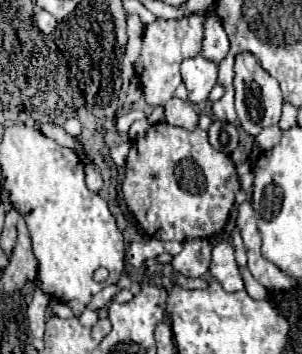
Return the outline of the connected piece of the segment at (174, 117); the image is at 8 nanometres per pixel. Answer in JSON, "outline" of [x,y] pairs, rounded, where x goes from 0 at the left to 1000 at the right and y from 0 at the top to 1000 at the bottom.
{"outline":[[[573,271],[540,305],[546,305],[546,345],[553,350],[599,356],[599,362],[619,362],[619,367],[639,367],[652,356],[659,328],[626,288],[606,288],[606,282]]]}

